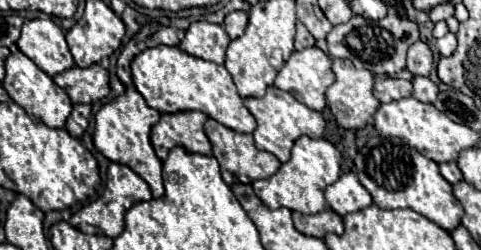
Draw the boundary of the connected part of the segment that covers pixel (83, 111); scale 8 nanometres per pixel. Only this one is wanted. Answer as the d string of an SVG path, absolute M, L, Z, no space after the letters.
M73 104L73 110L71 110L67 126L65 126L71 136L81 138L81 134L85 132L85 128L89 124L89 112L91 112L89 104Z

